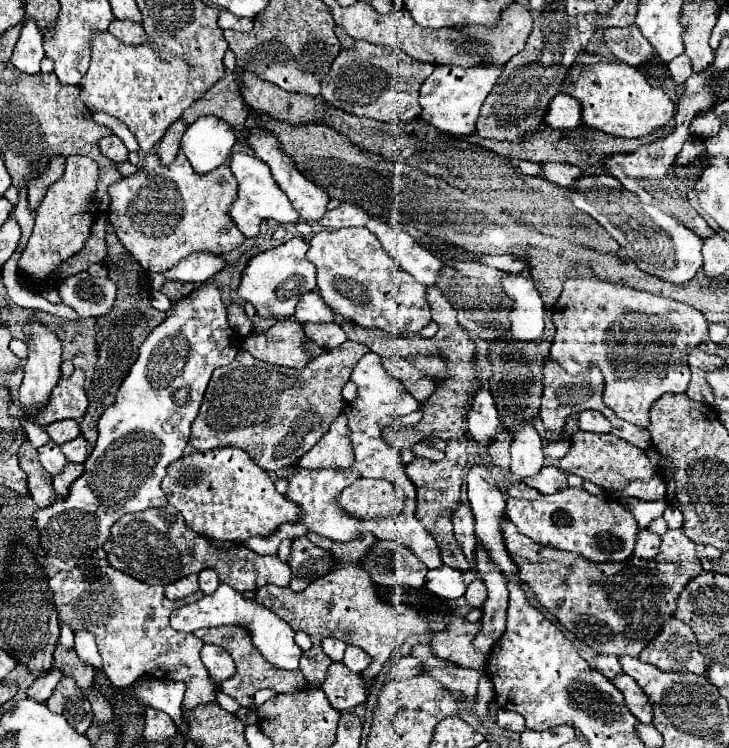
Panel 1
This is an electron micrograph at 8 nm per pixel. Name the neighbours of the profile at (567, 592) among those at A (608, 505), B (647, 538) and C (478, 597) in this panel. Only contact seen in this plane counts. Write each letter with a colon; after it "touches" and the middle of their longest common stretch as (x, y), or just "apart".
A: touches (560, 549)
B: touches (651, 558)
C: apart

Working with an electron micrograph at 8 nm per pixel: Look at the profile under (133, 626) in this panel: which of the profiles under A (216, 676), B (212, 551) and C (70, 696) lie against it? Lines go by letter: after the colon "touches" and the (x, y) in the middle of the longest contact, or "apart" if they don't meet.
A: touches (206, 667)
B: touches (133, 576)
C: apart

